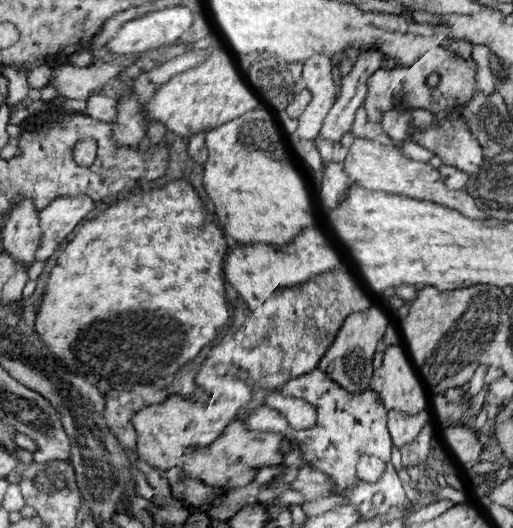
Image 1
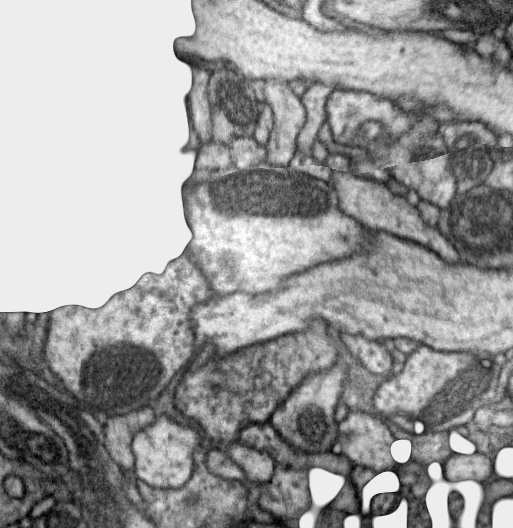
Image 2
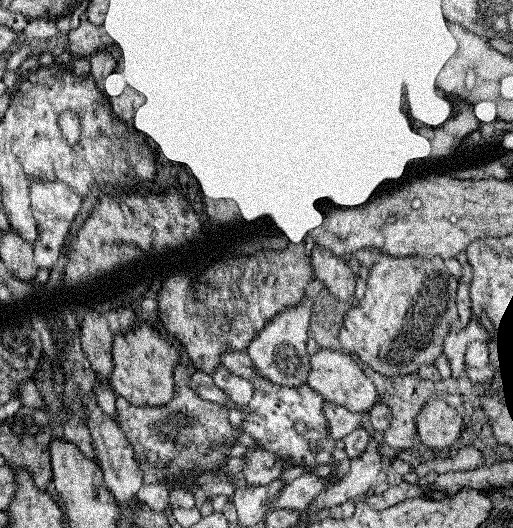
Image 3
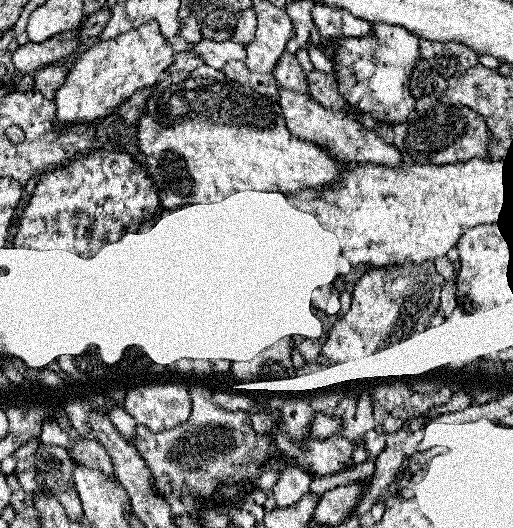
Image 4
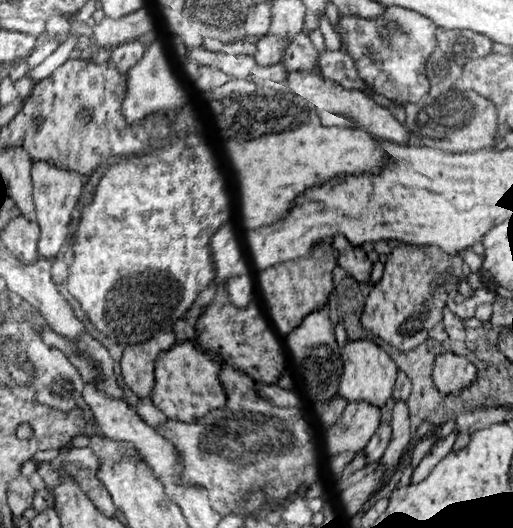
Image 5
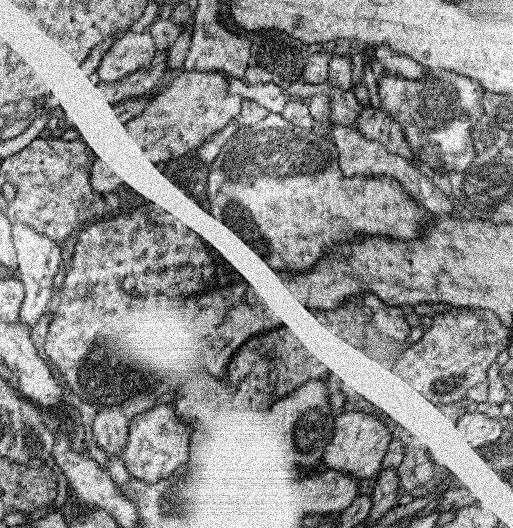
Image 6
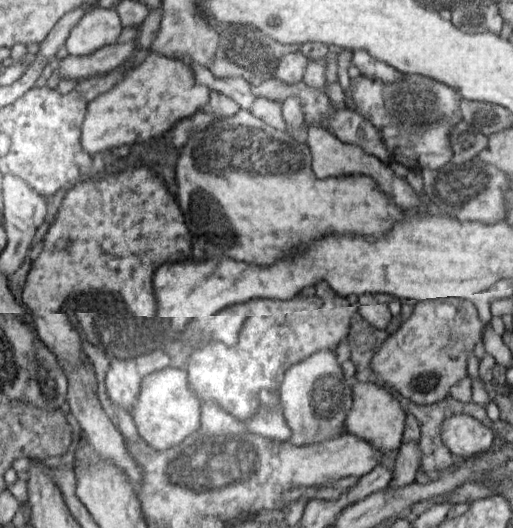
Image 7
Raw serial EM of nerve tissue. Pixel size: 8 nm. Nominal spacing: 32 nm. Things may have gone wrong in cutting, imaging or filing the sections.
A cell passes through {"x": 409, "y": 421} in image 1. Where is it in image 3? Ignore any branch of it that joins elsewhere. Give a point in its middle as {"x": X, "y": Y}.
{"x": 342, "y": 420}

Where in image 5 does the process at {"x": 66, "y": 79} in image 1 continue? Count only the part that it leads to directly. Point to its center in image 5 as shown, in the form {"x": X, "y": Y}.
{"x": 107, "y": 34}

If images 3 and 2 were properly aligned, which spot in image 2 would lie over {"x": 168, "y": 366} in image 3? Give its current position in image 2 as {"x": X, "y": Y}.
{"x": 186, "y": 448}

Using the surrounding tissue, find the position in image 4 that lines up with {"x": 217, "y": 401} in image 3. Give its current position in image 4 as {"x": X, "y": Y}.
{"x": 238, "y": 411}

